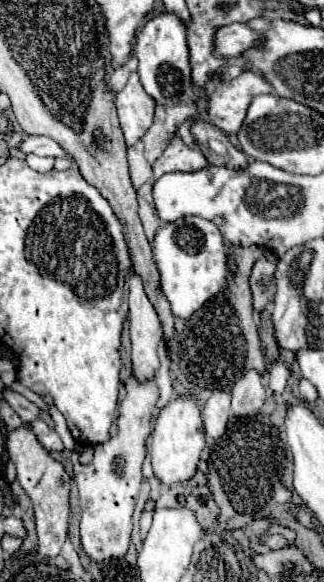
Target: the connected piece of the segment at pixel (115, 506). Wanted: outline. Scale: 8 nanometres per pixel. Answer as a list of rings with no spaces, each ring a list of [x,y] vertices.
[[[134,375],[128,381],[126,397],[118,411],[118,433],[106,443],[94,447],[94,459],[88,465],[78,461],[78,453],[72,453],[74,477],[80,493],[82,521],[80,537],[84,551],[94,561],[112,557],[124,557],[130,545],[132,533],[132,511],[142,483],[142,463],[146,459],[146,441],[152,433],[152,415],[156,411],[158,385],[154,381],[138,381]]]

